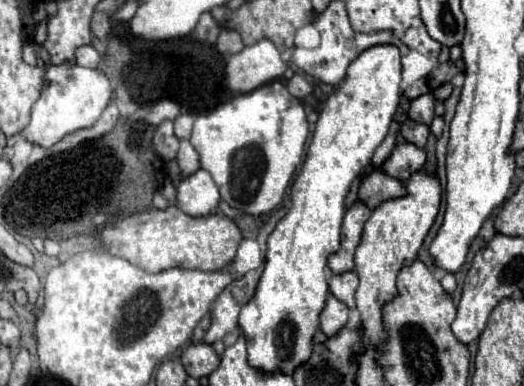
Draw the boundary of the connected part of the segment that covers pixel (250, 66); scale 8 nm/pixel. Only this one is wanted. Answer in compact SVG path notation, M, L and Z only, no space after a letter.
M259 40L253 46L245 46L239 54L229 56L225 86L235 94L251 92L281 80L285 68L287 62L281 58L277 46L269 40Z

